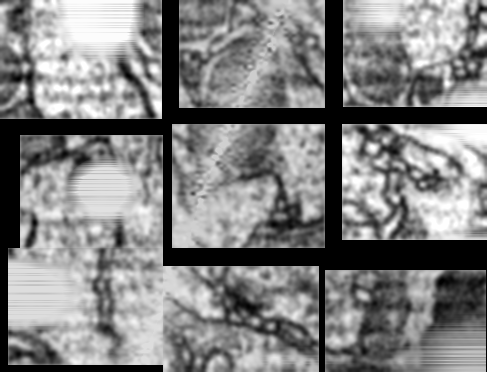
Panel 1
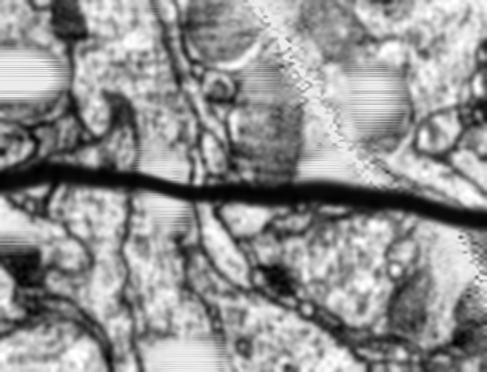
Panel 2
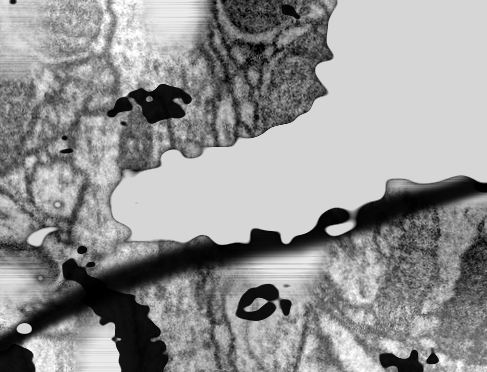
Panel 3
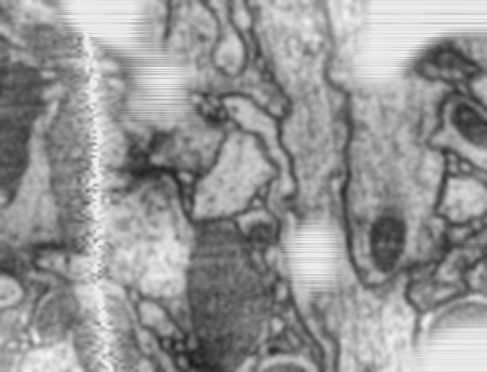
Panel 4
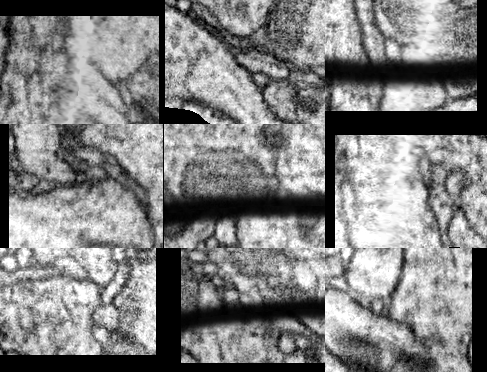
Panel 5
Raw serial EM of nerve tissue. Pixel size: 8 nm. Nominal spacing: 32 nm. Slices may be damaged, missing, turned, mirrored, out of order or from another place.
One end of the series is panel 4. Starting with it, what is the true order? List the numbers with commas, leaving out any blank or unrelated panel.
4, 3, 1, 5, 2

